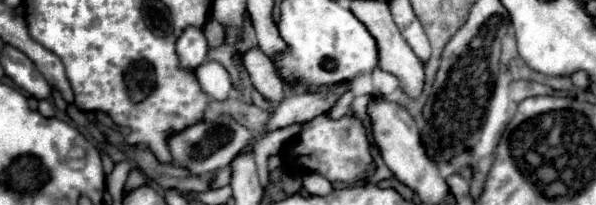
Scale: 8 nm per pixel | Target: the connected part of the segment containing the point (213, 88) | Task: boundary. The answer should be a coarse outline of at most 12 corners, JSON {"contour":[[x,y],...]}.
{"contour":[[216,61],[200,65],[196,79],[216,101],[232,93],[230,73]]}

